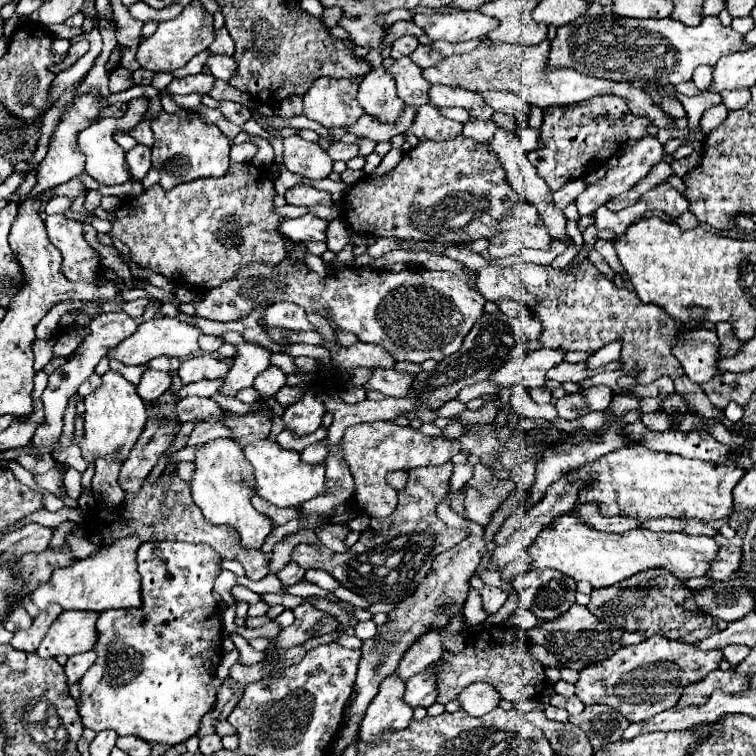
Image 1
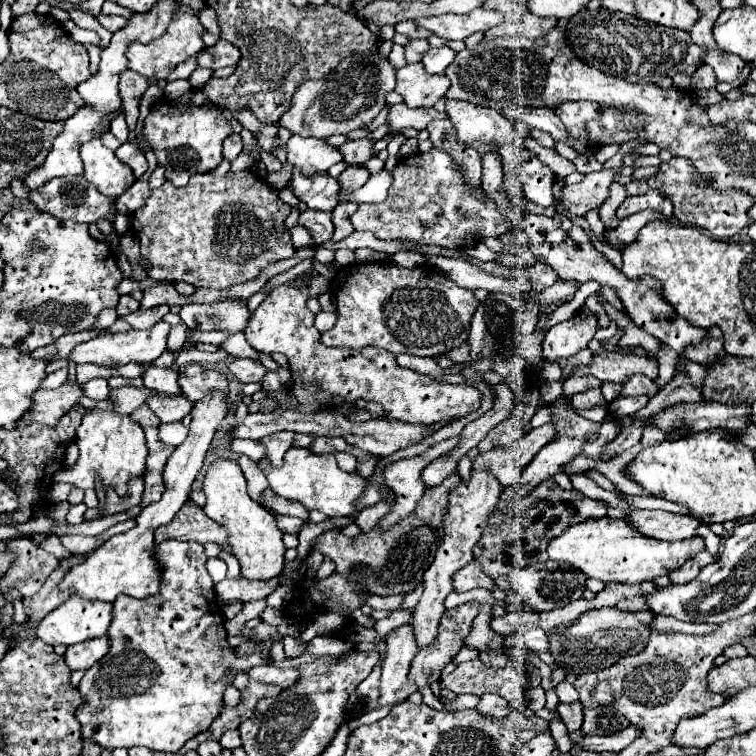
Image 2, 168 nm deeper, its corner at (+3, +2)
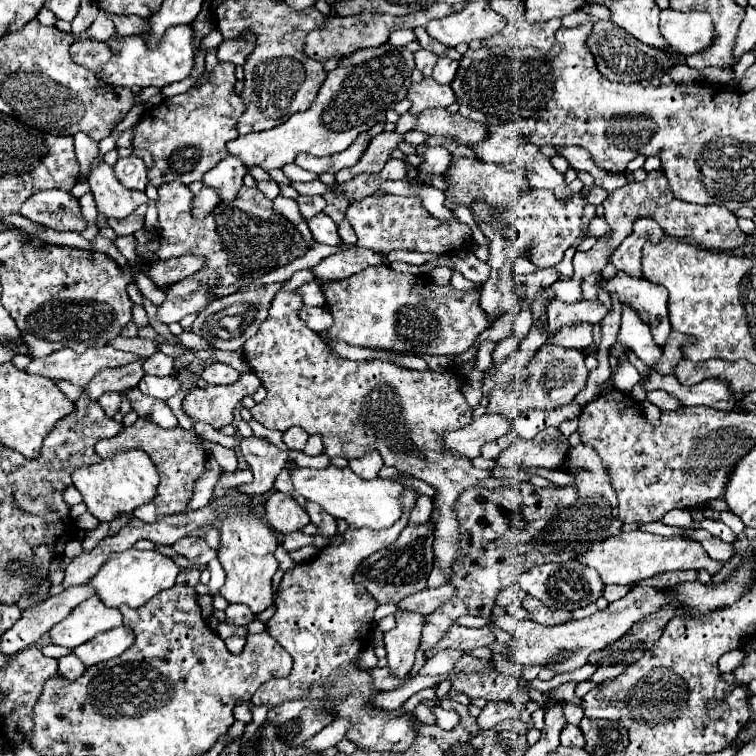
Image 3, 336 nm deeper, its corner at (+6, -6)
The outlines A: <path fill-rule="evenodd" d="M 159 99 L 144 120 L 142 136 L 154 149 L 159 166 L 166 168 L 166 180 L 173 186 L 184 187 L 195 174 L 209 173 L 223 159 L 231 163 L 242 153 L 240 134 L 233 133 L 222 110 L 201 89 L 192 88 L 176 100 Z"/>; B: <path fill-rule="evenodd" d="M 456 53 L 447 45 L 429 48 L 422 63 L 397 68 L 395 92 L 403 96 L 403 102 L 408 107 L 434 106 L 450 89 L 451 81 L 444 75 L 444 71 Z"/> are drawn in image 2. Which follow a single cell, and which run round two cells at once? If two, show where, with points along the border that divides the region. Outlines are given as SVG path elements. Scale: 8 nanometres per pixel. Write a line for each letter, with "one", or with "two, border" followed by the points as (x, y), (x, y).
A: two, border (232, 133), (222, 143), (223, 158)
B: two, border (423, 63), (424, 68), (429, 73), (441, 73), (443, 75)

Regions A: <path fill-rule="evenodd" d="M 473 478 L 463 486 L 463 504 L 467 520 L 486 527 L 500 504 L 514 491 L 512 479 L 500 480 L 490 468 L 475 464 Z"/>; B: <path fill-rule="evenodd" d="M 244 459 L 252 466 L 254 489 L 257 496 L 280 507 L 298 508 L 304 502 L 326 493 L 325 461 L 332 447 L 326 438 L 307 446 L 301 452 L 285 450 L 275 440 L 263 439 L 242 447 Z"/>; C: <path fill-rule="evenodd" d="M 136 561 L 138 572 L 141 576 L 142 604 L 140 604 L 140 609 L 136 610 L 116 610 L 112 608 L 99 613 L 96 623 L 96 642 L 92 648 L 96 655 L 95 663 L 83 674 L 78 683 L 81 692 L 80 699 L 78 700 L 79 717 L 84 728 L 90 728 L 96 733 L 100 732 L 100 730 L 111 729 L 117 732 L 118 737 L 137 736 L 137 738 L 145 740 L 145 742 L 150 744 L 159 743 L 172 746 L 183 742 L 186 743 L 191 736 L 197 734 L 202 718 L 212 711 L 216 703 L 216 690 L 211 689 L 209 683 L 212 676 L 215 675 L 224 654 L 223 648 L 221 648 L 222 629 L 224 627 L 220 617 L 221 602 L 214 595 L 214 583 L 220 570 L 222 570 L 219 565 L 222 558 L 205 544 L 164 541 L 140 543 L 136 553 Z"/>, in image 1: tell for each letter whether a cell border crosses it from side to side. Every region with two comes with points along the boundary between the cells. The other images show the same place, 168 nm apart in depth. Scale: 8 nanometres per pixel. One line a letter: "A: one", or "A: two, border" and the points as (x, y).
A: one
B: two, border (300, 452), (299, 456), (305, 463), (323, 466)
C: one

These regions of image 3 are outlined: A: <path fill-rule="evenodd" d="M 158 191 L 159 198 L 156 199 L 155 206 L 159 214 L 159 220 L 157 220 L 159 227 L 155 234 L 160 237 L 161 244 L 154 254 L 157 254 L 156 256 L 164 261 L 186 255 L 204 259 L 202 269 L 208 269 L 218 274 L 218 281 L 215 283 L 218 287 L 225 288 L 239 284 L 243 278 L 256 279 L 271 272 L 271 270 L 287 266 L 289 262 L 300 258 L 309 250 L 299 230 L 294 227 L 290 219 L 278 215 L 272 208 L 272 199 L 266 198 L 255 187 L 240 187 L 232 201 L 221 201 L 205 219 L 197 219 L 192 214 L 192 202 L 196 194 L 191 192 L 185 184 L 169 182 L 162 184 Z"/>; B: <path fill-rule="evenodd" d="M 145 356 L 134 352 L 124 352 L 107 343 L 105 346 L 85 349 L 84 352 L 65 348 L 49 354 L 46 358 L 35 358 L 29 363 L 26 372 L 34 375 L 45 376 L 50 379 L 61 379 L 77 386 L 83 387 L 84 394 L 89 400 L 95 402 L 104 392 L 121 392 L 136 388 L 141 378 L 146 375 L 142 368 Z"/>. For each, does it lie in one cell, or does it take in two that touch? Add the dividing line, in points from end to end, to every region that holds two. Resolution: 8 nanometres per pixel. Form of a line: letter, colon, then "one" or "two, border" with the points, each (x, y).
A: one
B: two, border (142, 361), (132, 361), (117, 367), (105, 367), (85, 385), (81, 386)

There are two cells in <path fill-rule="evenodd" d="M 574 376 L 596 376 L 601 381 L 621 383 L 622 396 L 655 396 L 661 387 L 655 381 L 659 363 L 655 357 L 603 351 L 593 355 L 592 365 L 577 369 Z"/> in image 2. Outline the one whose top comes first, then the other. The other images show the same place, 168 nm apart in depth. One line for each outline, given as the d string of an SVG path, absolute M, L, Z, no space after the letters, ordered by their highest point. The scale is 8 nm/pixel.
M603 351L593 355L591 366L583 366L573 373L574 376L596 376L601 381L622 385L636 374L646 375L655 380L659 376L658 360L652 356Z
M636 374L625 382L623 385L623 394L622 396L655 396L661 392L661 387L657 384L655 380L651 380L646 375Z

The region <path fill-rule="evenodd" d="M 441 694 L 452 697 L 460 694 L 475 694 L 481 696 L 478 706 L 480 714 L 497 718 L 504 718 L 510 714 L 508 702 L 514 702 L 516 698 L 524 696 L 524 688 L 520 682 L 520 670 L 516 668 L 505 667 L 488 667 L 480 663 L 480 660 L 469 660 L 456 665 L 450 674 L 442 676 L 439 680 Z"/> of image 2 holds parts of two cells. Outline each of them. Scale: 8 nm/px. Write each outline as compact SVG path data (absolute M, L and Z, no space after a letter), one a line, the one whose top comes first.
M469 660L456 665L450 674L439 680L441 694L452 697L460 694L499 694L508 702L524 696L520 682L520 670L516 668L488 667L480 660Z
M484 694L480 697L480 702L475 710L484 716L504 718L510 714L508 701L502 698L499 694Z

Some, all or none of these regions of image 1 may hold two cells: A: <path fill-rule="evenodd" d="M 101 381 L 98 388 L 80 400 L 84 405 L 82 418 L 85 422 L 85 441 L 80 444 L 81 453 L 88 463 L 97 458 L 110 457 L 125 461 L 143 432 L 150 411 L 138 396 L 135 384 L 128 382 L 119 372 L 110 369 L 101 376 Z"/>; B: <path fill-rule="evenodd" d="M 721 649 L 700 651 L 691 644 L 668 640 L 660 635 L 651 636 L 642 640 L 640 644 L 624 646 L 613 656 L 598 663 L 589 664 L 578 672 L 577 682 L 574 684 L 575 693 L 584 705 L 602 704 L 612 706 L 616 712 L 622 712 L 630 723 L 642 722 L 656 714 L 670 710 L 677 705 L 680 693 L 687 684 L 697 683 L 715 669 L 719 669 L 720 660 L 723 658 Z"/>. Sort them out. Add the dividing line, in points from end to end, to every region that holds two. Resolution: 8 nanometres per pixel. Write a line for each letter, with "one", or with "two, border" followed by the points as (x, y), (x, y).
A: one
B: one

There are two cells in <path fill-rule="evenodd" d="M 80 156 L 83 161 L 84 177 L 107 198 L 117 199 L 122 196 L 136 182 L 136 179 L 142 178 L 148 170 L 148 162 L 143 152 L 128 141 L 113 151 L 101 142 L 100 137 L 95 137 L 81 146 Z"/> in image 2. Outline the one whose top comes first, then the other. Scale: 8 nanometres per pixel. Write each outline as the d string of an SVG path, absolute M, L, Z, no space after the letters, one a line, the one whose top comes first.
M100 137L88 140L81 146L83 175L100 194L117 199L136 182L132 170L107 148Z
M128 141L125 144L121 144L115 150L115 153L120 162L130 167L136 179L142 178L143 174L148 170L148 162L143 152Z

